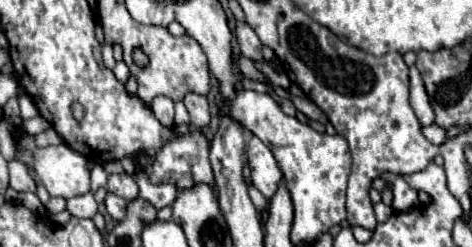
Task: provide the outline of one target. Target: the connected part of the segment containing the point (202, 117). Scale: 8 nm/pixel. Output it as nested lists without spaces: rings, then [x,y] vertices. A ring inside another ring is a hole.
[[[187,92],[185,98],[183,98],[187,110],[189,110],[189,116],[191,116],[191,122],[197,126],[197,128],[203,128],[209,124],[209,104],[207,104],[207,98],[201,96],[201,94],[195,94],[195,92]]]

